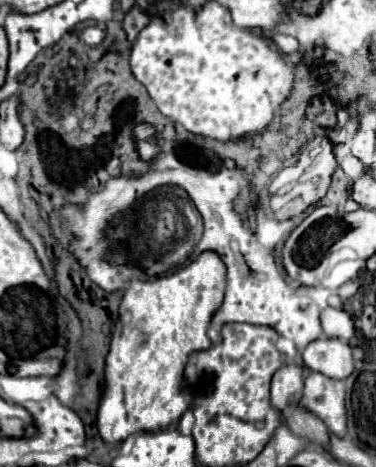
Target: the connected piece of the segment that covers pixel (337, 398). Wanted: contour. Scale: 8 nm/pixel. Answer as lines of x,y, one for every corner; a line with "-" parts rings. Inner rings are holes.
310,372
304,380
300,398
304,410
316,414
332,434
342,438
346,434
346,408
344,408
344,382

